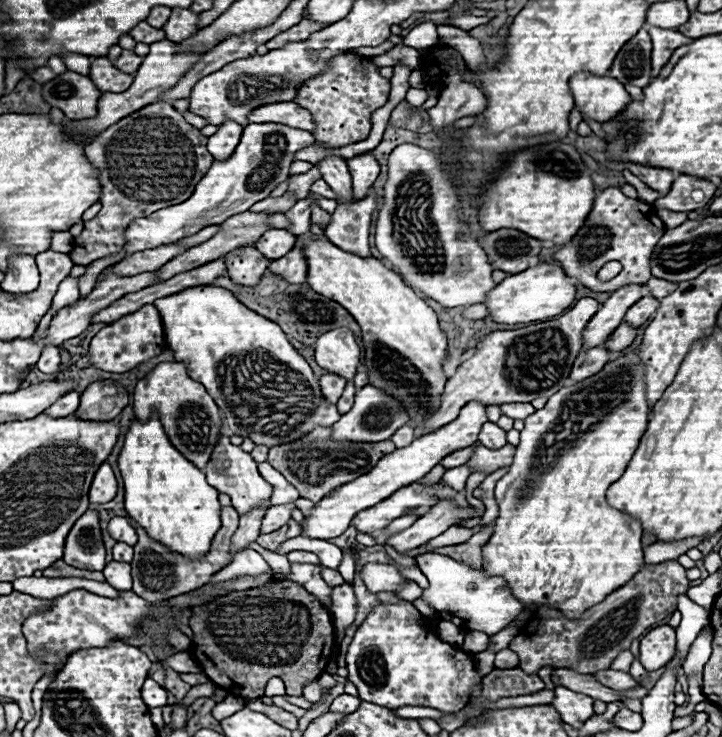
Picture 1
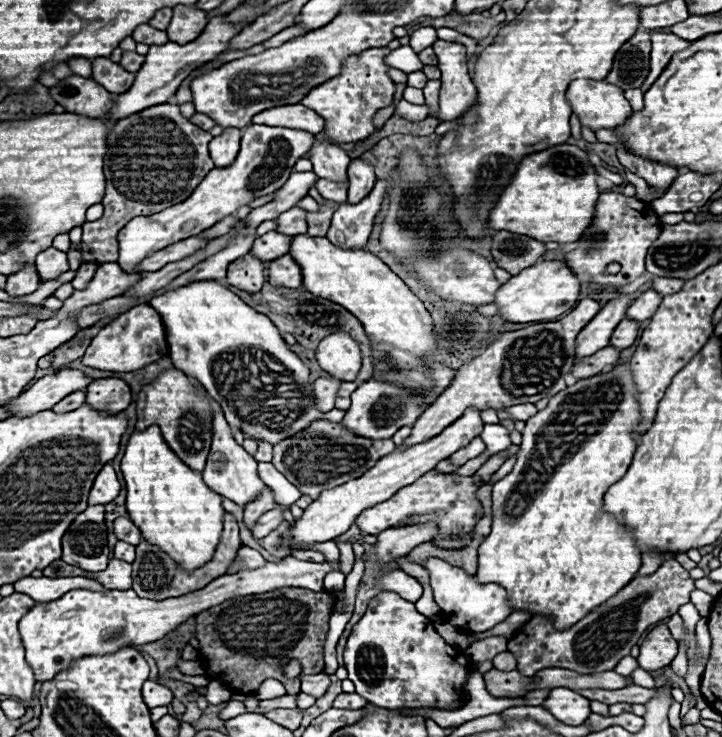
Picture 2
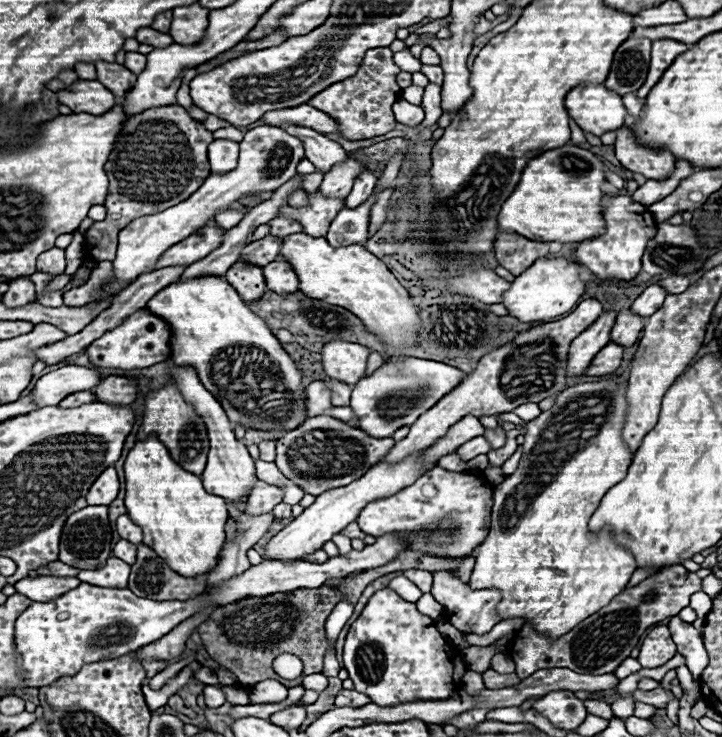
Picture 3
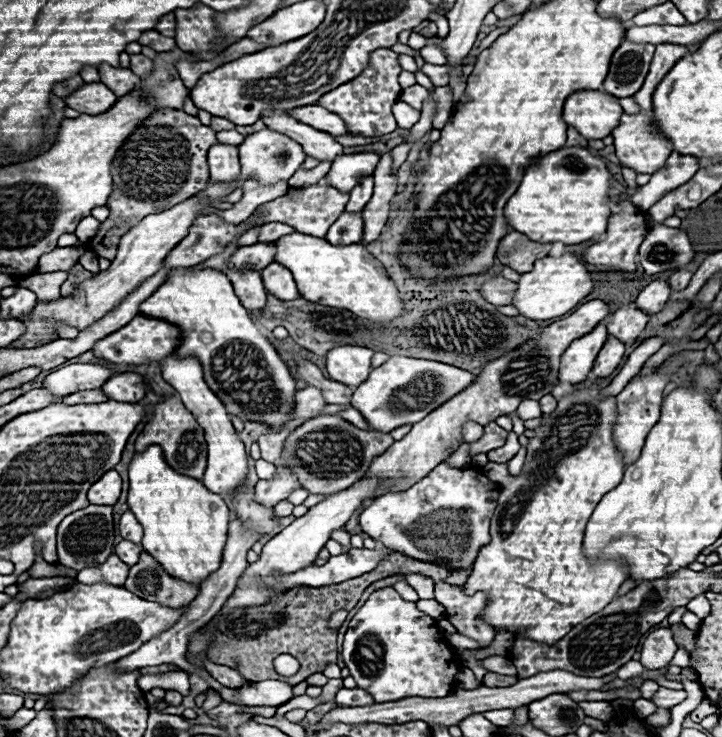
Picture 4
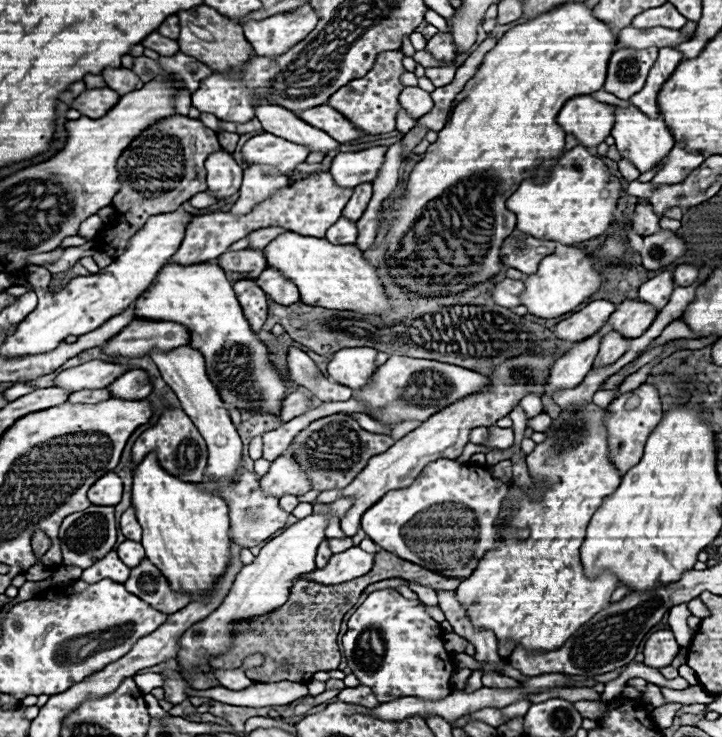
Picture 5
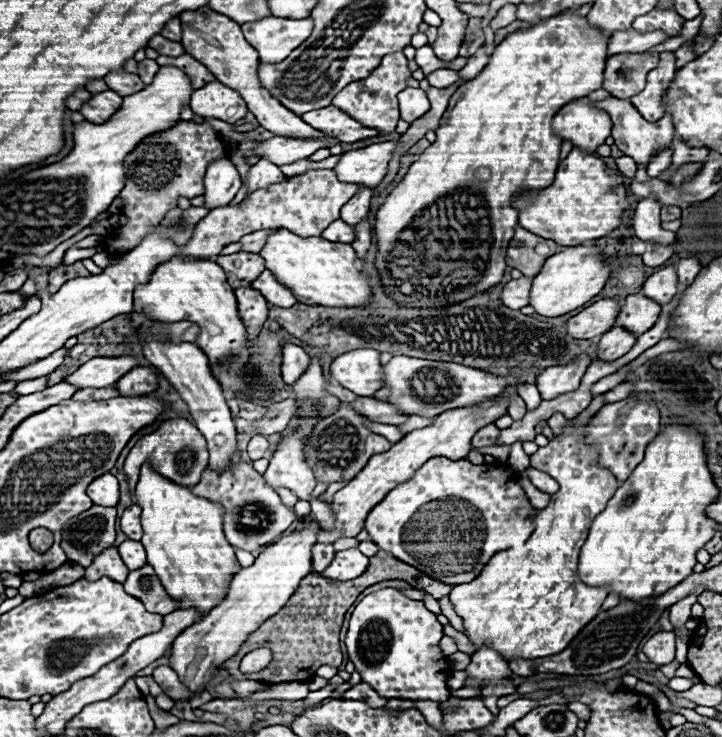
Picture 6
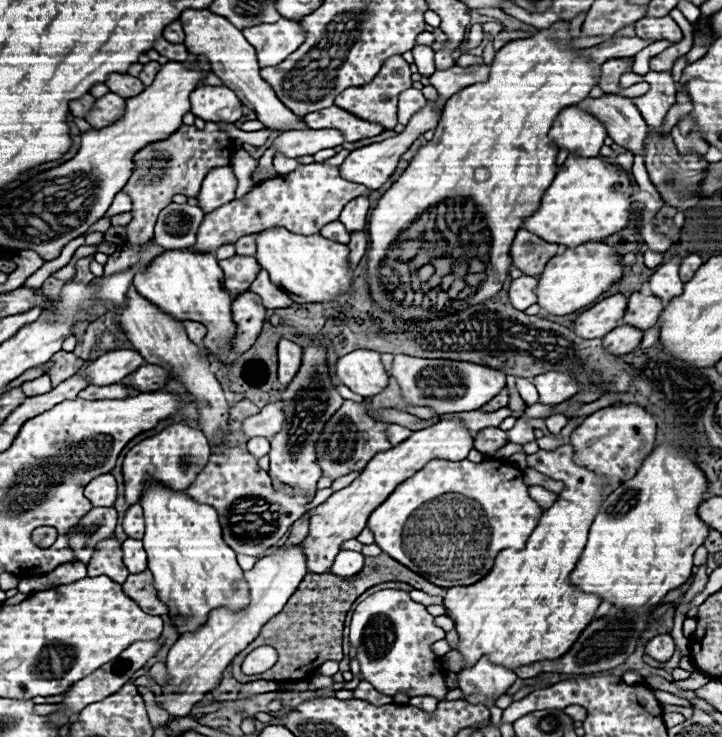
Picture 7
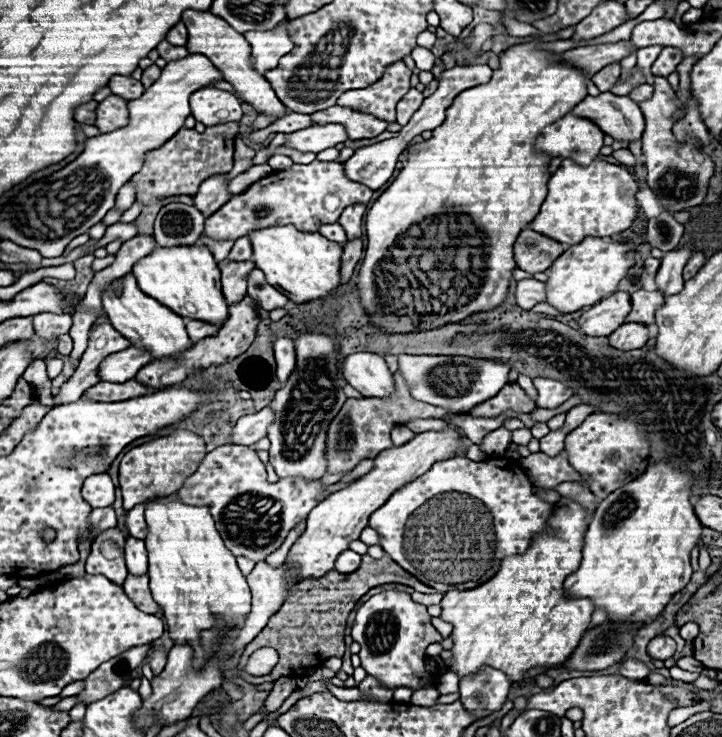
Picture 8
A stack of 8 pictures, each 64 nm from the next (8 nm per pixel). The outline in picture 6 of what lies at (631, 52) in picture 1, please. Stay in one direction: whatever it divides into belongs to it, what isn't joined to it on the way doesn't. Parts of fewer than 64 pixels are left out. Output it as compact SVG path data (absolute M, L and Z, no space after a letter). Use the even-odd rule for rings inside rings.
M616 54L606 60L602 88L616 98L632 98L646 88L648 70L658 68L660 56L652 54Z

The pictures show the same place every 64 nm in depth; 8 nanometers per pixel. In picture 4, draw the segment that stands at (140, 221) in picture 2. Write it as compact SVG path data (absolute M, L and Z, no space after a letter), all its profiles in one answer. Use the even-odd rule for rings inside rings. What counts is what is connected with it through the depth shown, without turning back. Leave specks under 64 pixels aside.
M264 128L260 132L254 132L254 134L248 134L238 148L240 148L240 166L242 166L238 188L242 186L242 182L248 176L252 176L252 178L256 178L264 184L274 184L278 180L288 180L300 168L300 164L306 158L306 154L304 154L304 150L298 142L286 138L284 134L268 130L268 128ZM208 184L206 190L198 192L198 196L188 198L186 202L180 202L178 206L158 212L158 214L148 214L138 226L134 226L130 232L124 234L120 246L118 246L118 254L112 260L108 270L98 272L96 276L82 280L80 284L74 286L74 292L68 296L62 296L58 300L52 302L44 302L38 300L36 308L32 310L32 316L28 320L22 320L26 326L26 332L12 342L12 346L16 350L20 348L40 348L46 346L54 340L58 340L58 328L56 322L62 322L66 326L74 326L78 328L78 332L86 330L86 326L92 326L94 322L98 322L100 318L104 318L110 310L118 308L120 302L130 296L144 280L148 280L150 276L154 276L162 266L166 256L174 250L174 246L178 246L178 242L182 242L182 238L188 234L188 228L192 226L194 218L200 216L200 212L206 208L204 204L200 204L200 200L222 200L224 196L228 196L234 188L226 188L222 184Z

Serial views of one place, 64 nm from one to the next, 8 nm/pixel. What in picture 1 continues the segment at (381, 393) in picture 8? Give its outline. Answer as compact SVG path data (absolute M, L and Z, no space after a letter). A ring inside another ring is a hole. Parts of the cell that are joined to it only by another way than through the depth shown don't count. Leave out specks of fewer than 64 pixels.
M346 328L322 334L316 342L316 362L320 368L352 380L360 366L360 346Z

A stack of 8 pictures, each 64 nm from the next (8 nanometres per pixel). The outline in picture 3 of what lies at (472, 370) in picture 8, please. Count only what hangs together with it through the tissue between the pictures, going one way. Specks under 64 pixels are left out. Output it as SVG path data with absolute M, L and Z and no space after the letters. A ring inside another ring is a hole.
M392 358L388 364L380 366L374 374L362 378L354 386L350 406L360 420L360 430L366 430L376 438L392 436L398 426L414 424L414 420L430 410L434 402L452 392L464 378L466 372L454 366L446 366L444 362L422 358Z

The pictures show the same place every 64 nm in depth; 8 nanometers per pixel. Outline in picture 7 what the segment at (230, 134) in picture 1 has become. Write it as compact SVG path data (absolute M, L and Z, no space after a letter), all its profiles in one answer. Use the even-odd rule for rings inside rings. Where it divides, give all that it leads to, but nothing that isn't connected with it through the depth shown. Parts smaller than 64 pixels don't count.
M230 166L212 170L204 178L202 190L196 196L198 206L208 214L208 212L216 210L218 206L224 206L226 202L230 202L234 198L234 190L236 190L236 176Z

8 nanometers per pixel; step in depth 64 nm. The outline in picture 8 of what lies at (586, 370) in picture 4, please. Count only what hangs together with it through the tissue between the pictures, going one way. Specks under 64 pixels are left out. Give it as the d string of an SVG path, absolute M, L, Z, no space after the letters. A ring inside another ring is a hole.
M534 378L534 386L538 390L538 396L534 400L538 408L558 408L572 396L570 388L552 378Z

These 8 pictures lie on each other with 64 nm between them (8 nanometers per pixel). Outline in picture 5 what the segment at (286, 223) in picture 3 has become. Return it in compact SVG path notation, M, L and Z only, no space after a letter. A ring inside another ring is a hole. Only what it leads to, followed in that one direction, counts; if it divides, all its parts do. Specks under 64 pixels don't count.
M270 226L270 228L260 228L260 230L254 230L248 234L248 248L250 250L262 250L266 248L266 244L270 240L274 240L278 234L286 232L284 228L278 228L278 226Z

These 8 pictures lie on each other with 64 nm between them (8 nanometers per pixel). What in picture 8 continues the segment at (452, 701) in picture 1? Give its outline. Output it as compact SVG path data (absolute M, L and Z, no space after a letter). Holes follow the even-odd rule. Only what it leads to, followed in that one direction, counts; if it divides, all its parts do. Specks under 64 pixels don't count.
M380 592L372 596L358 608L352 638L362 646L358 652L362 658L362 668L378 678L386 688L408 686L412 690L426 688L434 684L432 674L426 670L426 646L442 640L436 628L430 622L426 606L414 602L406 592Z

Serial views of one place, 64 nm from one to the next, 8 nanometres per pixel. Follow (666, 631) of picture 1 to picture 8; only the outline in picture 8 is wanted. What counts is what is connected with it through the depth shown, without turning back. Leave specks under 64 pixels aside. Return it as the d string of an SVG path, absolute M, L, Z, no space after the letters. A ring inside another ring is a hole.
M656 636L648 644L648 654L654 660L668 660L676 652L676 642L670 636Z

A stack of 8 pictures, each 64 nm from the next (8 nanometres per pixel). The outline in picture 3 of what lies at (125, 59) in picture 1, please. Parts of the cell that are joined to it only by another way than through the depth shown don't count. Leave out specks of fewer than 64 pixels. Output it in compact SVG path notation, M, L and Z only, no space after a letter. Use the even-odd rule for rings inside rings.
M128 52L124 66L126 66L130 72L140 74L140 72L146 68L146 56L144 56L144 54L138 54L138 52Z

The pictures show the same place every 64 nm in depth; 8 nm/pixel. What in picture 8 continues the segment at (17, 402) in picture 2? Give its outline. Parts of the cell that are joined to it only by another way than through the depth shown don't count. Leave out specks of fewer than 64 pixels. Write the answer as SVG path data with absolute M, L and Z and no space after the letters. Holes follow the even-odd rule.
M130 346L122 352L112 354L106 358L100 366L100 378L106 382L126 382L132 380L134 374L138 374L140 368L144 368L148 362L152 362L152 354L146 348Z

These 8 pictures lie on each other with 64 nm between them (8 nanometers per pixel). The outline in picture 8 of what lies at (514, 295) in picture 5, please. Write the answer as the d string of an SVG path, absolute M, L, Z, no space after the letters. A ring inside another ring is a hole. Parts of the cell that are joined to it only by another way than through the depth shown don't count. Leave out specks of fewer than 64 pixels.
M520 280L516 286L516 302L518 306L530 310L540 302L546 302L546 284L540 280Z

